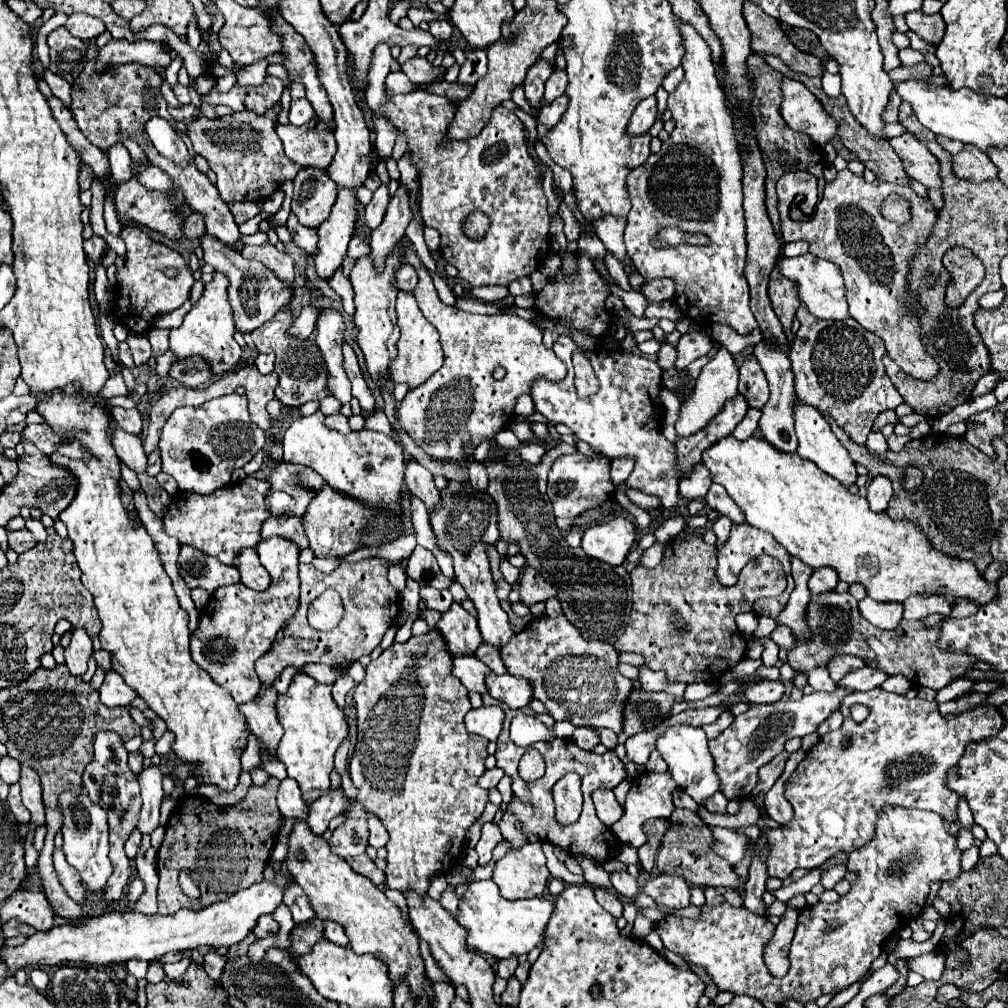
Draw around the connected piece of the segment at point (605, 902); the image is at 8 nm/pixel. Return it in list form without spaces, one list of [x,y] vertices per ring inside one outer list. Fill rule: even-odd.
[[[596,887],[594,893],[596,893],[598,903],[600,903],[612,917],[616,917],[616,919],[622,917],[622,903],[620,903],[620,899],[618,899],[616,893],[612,893],[610,889],[600,889],[600,887]]]

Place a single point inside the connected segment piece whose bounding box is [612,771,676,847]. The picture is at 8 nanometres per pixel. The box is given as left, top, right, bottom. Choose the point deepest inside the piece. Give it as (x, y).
(649, 797)

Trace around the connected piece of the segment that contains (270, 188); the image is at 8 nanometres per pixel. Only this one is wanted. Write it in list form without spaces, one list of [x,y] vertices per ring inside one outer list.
[[[276,103],[262,115],[262,131],[258,129],[234,129],[228,119],[208,119],[196,105],[182,105],[178,109],[170,107],[172,117],[186,125],[186,135],[190,137],[194,151],[206,157],[210,169],[216,173],[216,187],[224,203],[242,203],[242,201],[264,201],[272,197],[288,179],[294,179],[300,171],[300,165],[290,161],[282,149],[282,141],[276,137],[276,121],[282,105]]]

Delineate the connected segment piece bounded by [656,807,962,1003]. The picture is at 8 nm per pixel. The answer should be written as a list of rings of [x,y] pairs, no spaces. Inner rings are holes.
[[[902,807],[884,809],[876,821],[874,839],[848,855],[848,871],[858,873],[858,881],[852,883],[850,891],[836,903],[816,903],[800,911],[796,935],[790,945],[790,969],[784,977],[770,975],[764,963],[764,949],[773,937],[775,926],[768,919],[750,913],[746,907],[736,909],[728,903],[718,907],[704,905],[704,913],[698,919],[678,919],[676,915],[664,915],[656,923],[656,933],[660,935],[666,949],[674,951],[684,961],[706,969],[720,991],[734,991],[736,995],[746,993],[760,1001],[768,999],[774,1003],[780,1003],[788,997],[794,997],[802,1003],[816,1001],[820,995],[840,993],[852,983],[860,981],[868,973],[872,961],[880,955],[886,937],[894,935],[906,923],[896,919],[918,917],[924,909],[924,899],[930,893],[930,883],[956,879],[962,873],[960,859],[962,851],[956,847],[956,837],[946,831],[946,821],[938,813]]]

